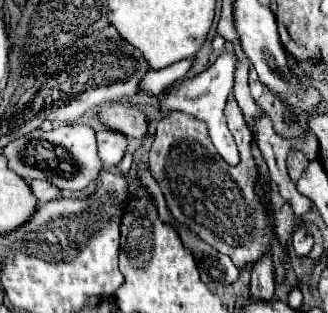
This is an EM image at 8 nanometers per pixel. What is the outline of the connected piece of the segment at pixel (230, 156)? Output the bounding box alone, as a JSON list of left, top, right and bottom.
[160,52,240,164]

